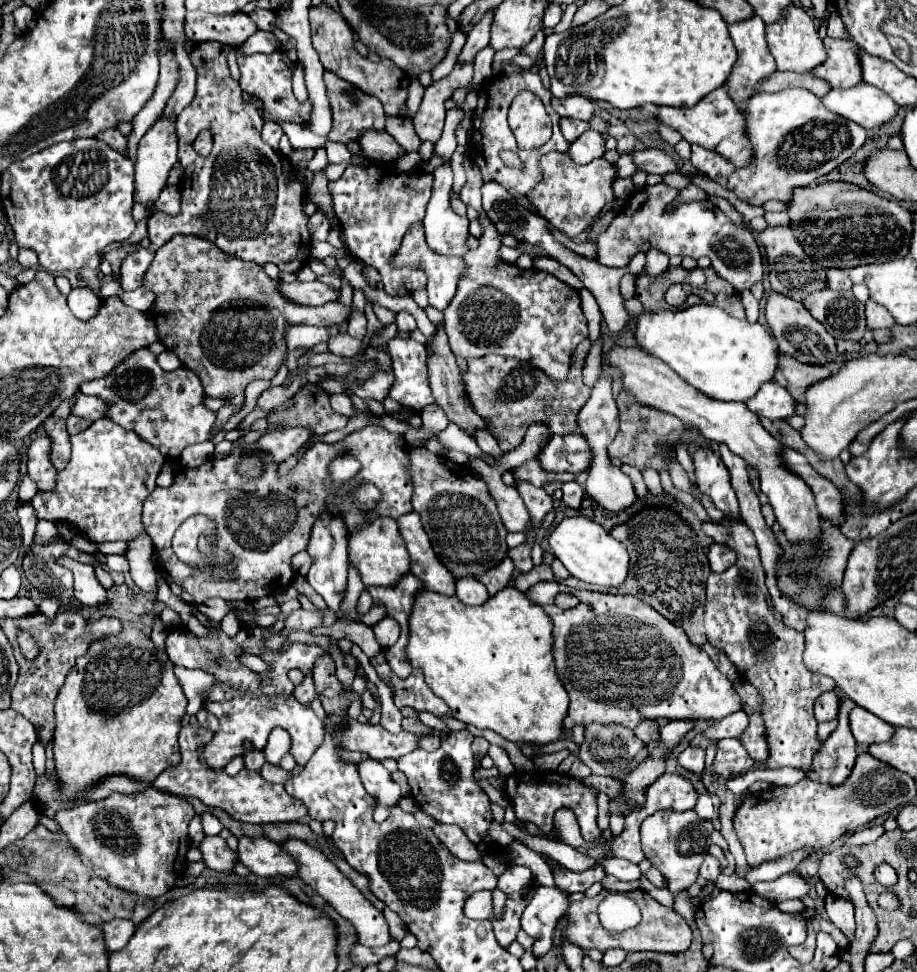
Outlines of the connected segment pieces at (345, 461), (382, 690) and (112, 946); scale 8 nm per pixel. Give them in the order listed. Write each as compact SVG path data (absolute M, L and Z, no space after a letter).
M342 454L342 456L334 458L330 464L330 474L336 484L348 482L350 478L354 478L358 474L358 470L360 470L360 462L350 454Z
M354 646L354 654L356 654L356 656L360 658L360 662L364 664L362 668L366 670L370 682L374 682L376 688L378 688L378 698L380 698L380 706L382 706L382 720L380 720L380 724L382 724L388 732L398 734L398 732L402 730L402 714L400 714L400 710L394 706L392 690L378 678L376 670L370 666L370 658L368 658L368 656L362 656L358 646Z
M110 920L102 926L102 932L104 932L104 942L106 942L106 948L108 952L116 952L116 950L122 950L128 940L132 938L136 926L130 922L130 920Z

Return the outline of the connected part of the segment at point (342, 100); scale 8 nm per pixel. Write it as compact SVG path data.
M324 72L324 84L326 84L326 92L328 92L332 116L334 116L332 130L326 136L328 142L350 144L350 142L358 142L360 136L364 132L368 132L368 130L384 132L384 128L386 128L386 114L384 114L384 108L380 106L378 98L372 98L372 96L356 90L356 86L336 78L336 74L332 74L332 72Z

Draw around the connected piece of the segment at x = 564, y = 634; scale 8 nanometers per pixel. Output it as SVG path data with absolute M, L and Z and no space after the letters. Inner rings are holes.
M538 582L526 594L530 600L540 604L554 622L556 672L570 694L570 708L564 720L566 730L572 730L576 724L588 726L590 722L636 728L640 720L652 720L656 716L668 720L722 720L726 714L744 710L744 702L736 694L734 684L714 666L708 654L700 646L694 646L680 626L668 622L640 598L572 590L560 582ZM558 592L574 592L580 598L580 604L572 610L558 608L554 604Z

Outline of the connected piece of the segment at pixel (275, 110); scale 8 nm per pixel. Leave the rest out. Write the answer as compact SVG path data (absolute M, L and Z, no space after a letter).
M238 54L238 66L242 72L240 88L248 94L260 96L264 102L264 116L270 120L286 120L296 124L308 124L312 104L310 102L298 102L292 92L292 70L288 68L286 56L270 56L270 54L252 54L252 56L240 56Z

